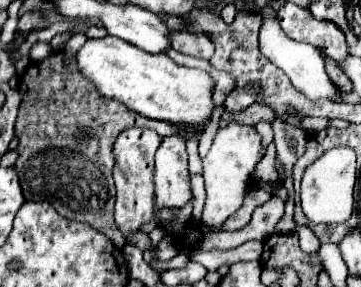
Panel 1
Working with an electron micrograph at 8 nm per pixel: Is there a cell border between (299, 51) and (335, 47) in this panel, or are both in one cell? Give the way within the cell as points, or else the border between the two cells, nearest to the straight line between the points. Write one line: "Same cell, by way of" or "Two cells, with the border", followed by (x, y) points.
Two cells, with the border (277, 20), (287, 36), (296, 41), (312, 44), (320, 50), (323, 58)

